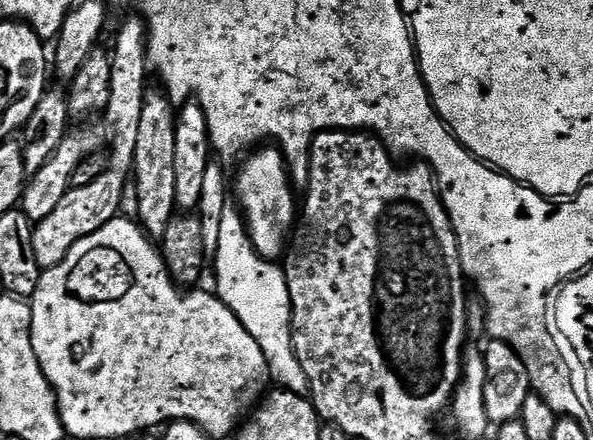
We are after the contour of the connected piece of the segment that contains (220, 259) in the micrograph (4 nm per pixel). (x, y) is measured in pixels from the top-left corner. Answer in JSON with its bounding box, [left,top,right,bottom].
[213,207,308,394]

